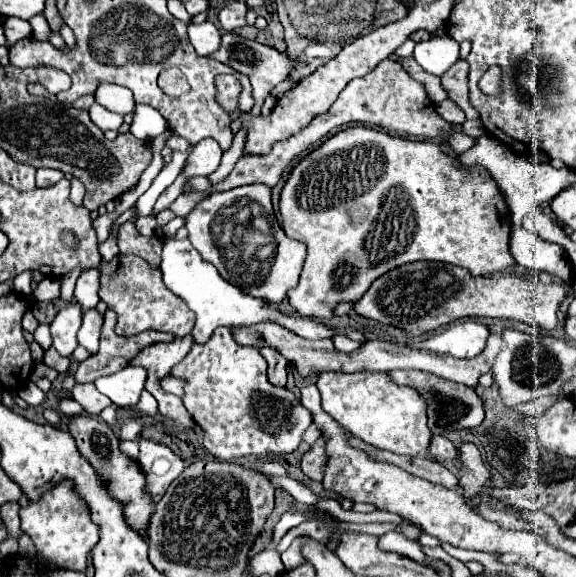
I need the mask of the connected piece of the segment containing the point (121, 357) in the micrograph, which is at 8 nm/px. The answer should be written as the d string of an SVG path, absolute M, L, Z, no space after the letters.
M106 309L104 315L104 327L102 327L102 337L100 337L100 349L96 355L90 359L82 361L74 373L76 383L92 383L98 377L118 373L120 369L126 369L134 355L142 351L144 347L158 343L158 341L172 341L174 335L170 333L160 333L160 331L142 331L134 337L122 337L115 331L117 316L114 311Z

